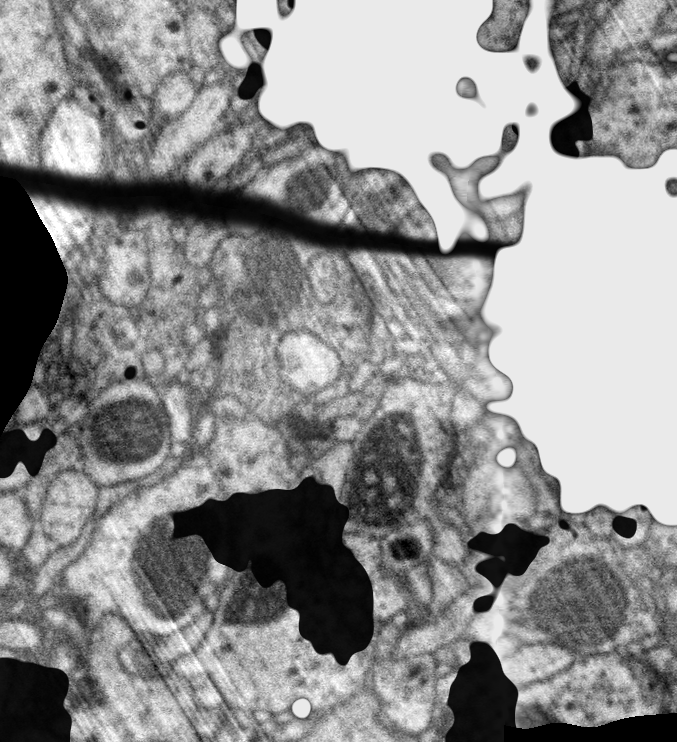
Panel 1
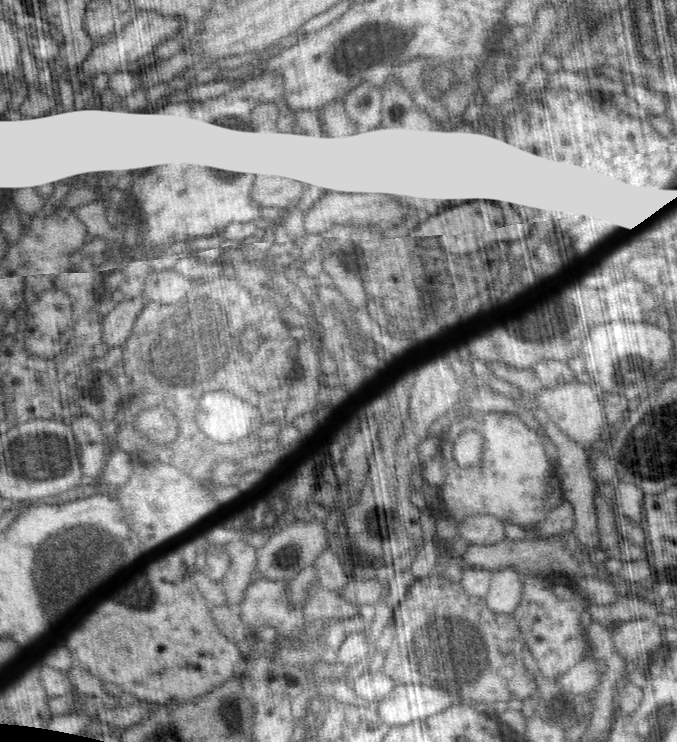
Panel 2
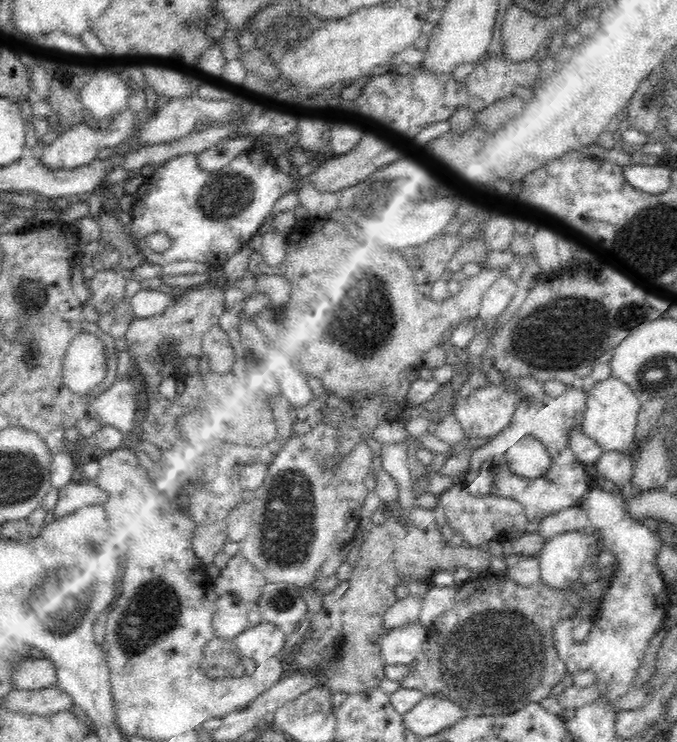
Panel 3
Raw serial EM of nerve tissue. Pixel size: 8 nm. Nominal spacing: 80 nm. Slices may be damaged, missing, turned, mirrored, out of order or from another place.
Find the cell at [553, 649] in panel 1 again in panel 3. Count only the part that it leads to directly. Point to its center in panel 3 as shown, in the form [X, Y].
[430, 716]

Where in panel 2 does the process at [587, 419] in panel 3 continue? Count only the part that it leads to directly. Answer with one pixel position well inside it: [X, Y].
[576, 411]

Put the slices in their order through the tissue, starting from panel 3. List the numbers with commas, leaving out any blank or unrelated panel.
3, 1, 2

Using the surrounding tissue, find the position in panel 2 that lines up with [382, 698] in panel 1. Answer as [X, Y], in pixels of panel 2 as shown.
[242, 710]

